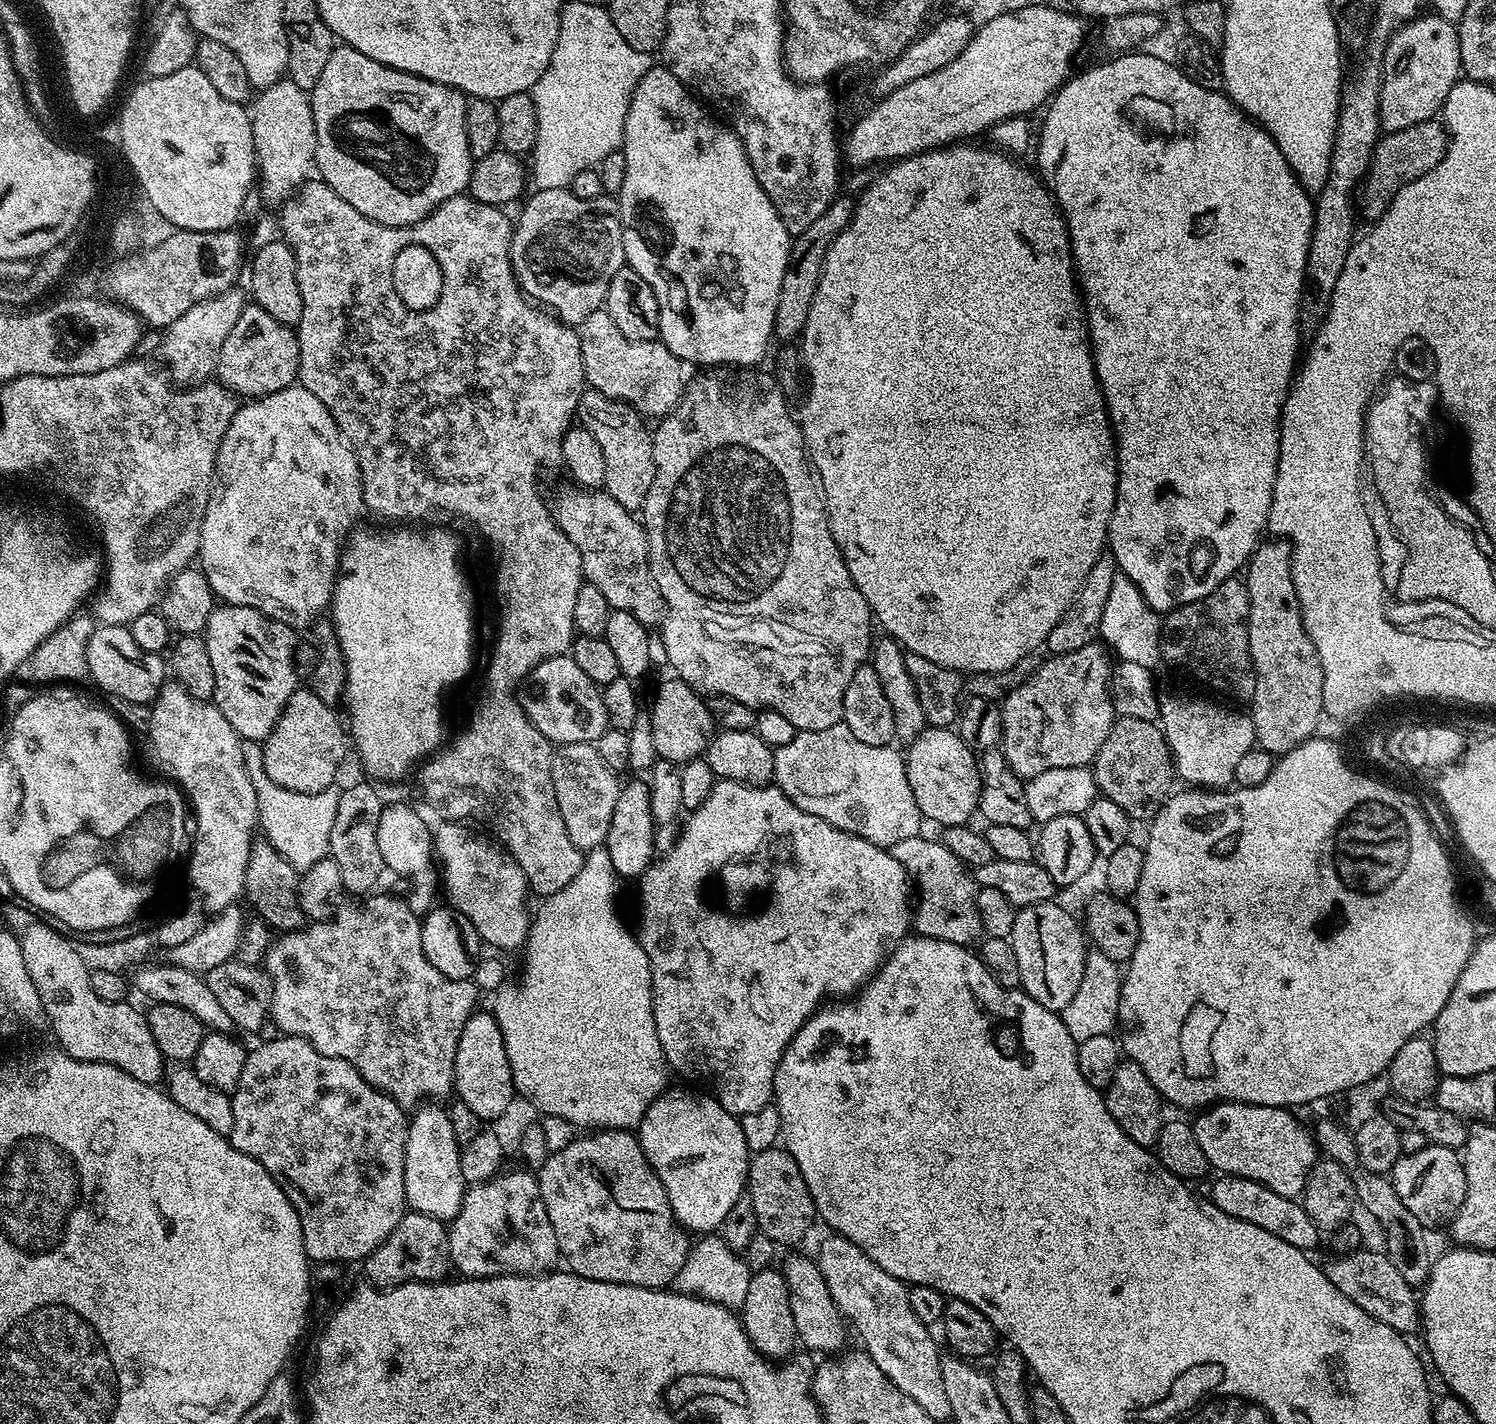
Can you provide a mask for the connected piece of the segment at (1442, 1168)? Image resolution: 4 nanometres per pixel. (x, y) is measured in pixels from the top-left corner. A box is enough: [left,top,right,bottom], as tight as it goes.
[1390,1144,1466,1226]

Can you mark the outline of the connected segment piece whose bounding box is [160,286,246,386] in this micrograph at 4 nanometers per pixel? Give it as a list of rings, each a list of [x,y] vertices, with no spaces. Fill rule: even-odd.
[[[235,286],[211,299],[198,302],[166,328],[163,333],[164,345],[161,346],[160,352],[169,364],[167,367],[170,369],[171,379],[177,385],[202,384],[215,373],[222,342],[226,342],[226,334],[234,330],[234,322],[238,322],[246,303],[246,296],[239,290],[240,288]]]

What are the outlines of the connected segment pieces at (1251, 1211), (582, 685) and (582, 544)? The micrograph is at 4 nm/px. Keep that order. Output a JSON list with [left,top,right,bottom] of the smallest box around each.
[[1210,1174,1321,1253],[522,654,608,745],[550,486,666,626]]

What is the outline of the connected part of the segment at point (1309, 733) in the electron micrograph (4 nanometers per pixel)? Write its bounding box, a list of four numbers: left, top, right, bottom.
[1246,538,1325,758]

